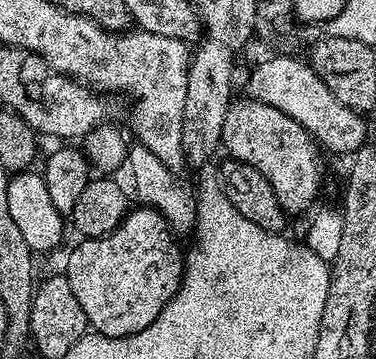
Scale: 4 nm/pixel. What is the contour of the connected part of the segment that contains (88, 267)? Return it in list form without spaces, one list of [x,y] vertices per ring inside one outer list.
[[[132,209],[124,216],[123,223],[103,238],[79,240],[67,258],[65,276],[69,280],[69,288],[73,288],[73,296],[77,296],[77,304],[81,304],[81,312],[85,312],[87,325],[94,333],[120,338],[141,332],[141,328],[149,328],[149,324],[157,320],[161,308],[169,304],[183,279],[185,254],[181,246],[179,250],[180,243],[158,211],[142,209]]]

